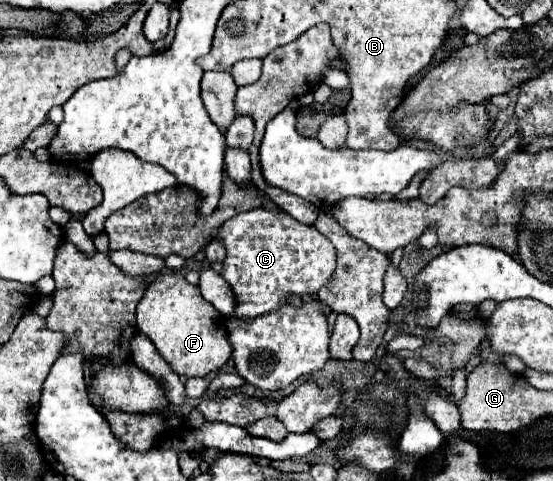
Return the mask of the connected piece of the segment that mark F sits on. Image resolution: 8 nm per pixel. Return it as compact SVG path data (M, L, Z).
M161 273L153 279L137 305L137 327L151 339L171 369L185 377L207 377L217 373L231 357L225 317L219 315L219 311L201 297L197 285L187 283L183 275Z

